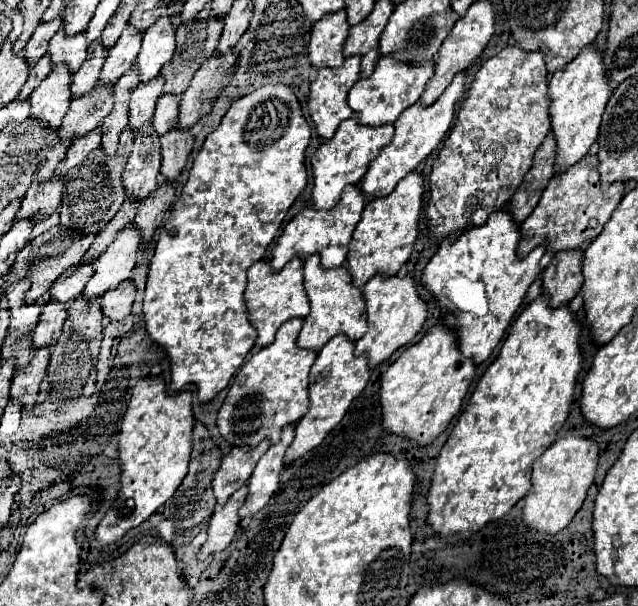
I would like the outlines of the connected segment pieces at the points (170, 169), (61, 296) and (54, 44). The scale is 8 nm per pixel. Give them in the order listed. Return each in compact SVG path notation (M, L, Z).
M177 128L169 130L161 138L161 180L175 182L185 162L193 150L193 136L189 132L179 132Z
M89 264L71 268L69 272L61 274L59 280L55 280L55 284L51 284L49 298L55 304L69 304L83 292L83 284L89 280L91 274L93 274L93 268Z
M59 30L51 42L49 42L49 48L47 48L47 54L55 64L67 64L71 76L75 70L81 68L85 56L87 56L87 40L85 40L85 34L81 32L79 36L75 38L67 38L63 30Z

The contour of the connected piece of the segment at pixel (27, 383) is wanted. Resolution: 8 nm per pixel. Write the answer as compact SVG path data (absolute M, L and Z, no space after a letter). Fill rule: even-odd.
M49 348L37 350L33 360L23 370L17 370L13 374L9 402L21 402L23 410L31 410L37 400L39 384L45 378L47 364L49 364Z

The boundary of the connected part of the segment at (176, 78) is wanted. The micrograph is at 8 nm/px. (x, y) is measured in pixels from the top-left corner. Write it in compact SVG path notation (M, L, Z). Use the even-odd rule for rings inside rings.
M209 8L201 10L191 22L187 22L187 24L183 24L183 26L177 28L177 48L175 48L175 54L161 68L161 76L165 78L165 88L163 88L165 92L171 92L175 96L181 96L185 92L187 84L191 82L193 74L199 70L199 66L203 64L203 60L207 60L207 56L215 54L221 30L223 30L223 20L215 18Z

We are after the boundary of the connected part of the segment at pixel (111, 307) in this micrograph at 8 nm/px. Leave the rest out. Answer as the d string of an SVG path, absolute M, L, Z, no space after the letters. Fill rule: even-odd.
M131 282L119 284L115 290L105 292L105 298L109 298L109 302L101 306L103 316L109 318L111 322L121 322L131 312L131 304L135 298L135 286Z

